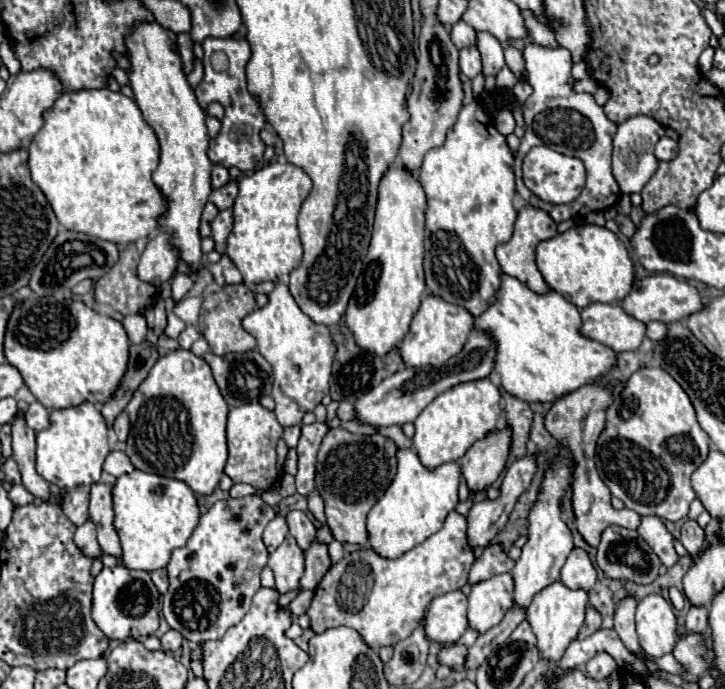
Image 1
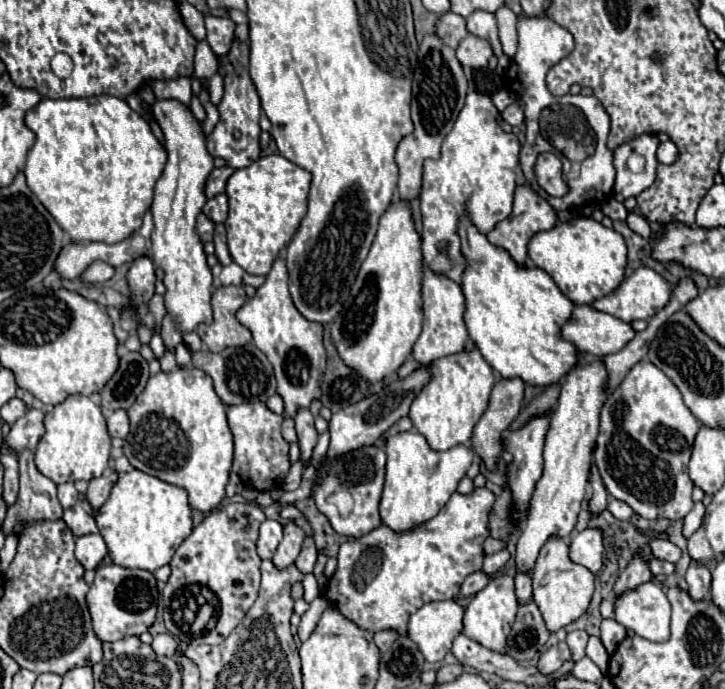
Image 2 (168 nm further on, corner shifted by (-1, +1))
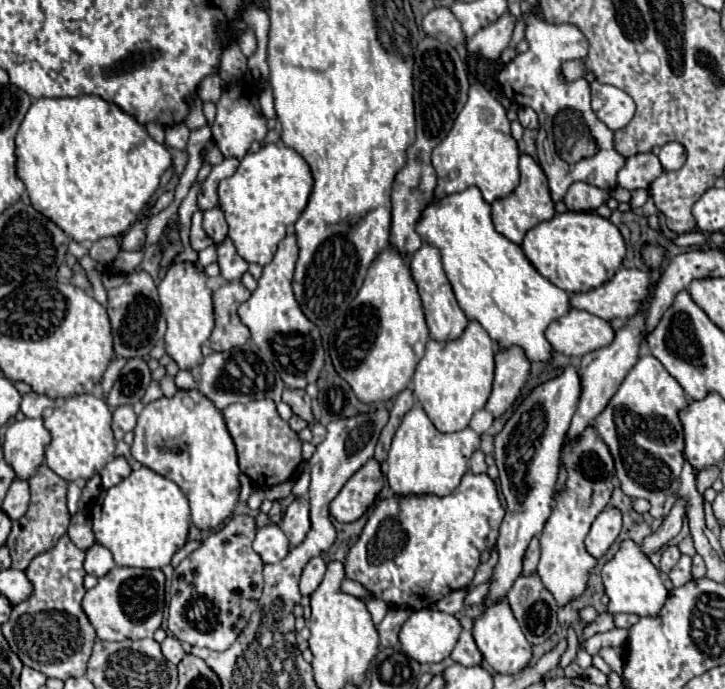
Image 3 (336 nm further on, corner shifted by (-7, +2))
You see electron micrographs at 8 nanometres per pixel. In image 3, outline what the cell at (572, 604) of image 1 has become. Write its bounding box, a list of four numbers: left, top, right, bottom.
[538,426,616,606]

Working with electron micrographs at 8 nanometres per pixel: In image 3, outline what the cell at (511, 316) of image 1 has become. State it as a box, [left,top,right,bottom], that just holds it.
[416,186,570,362]

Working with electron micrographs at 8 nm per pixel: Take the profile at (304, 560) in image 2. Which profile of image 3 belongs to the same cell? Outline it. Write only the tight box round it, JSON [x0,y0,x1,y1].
[300,556,326,596]

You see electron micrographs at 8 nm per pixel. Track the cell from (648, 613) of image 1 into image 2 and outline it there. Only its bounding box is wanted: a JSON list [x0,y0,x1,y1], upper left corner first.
[616,581,670,643]

